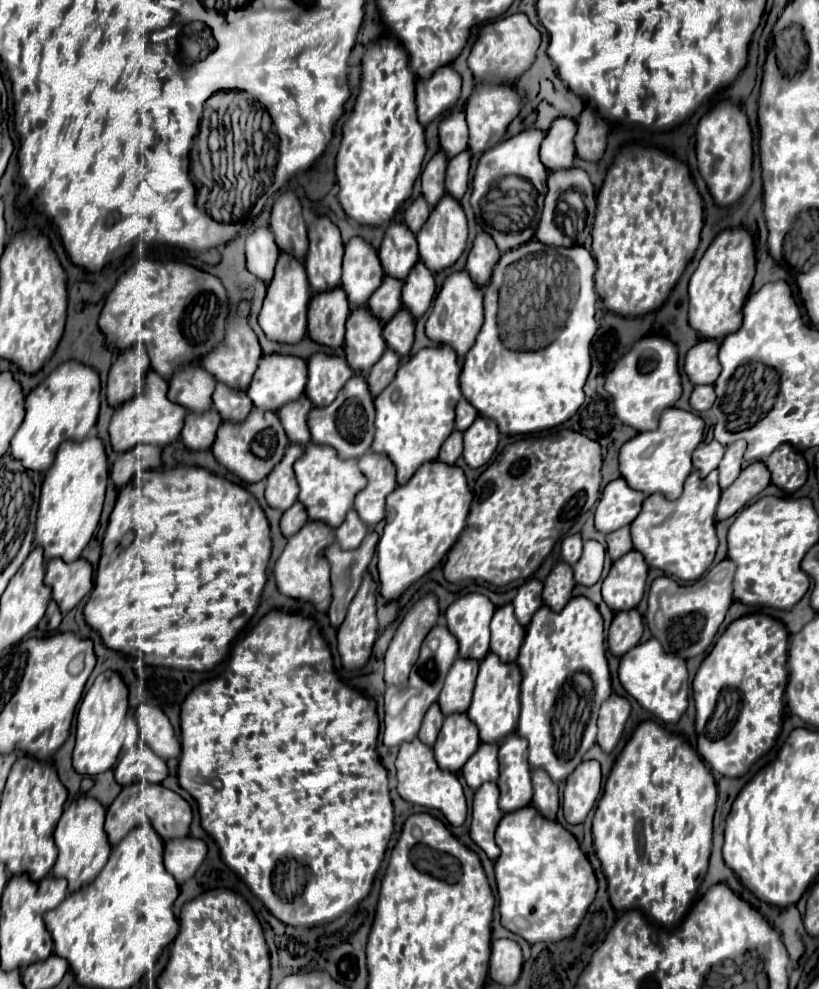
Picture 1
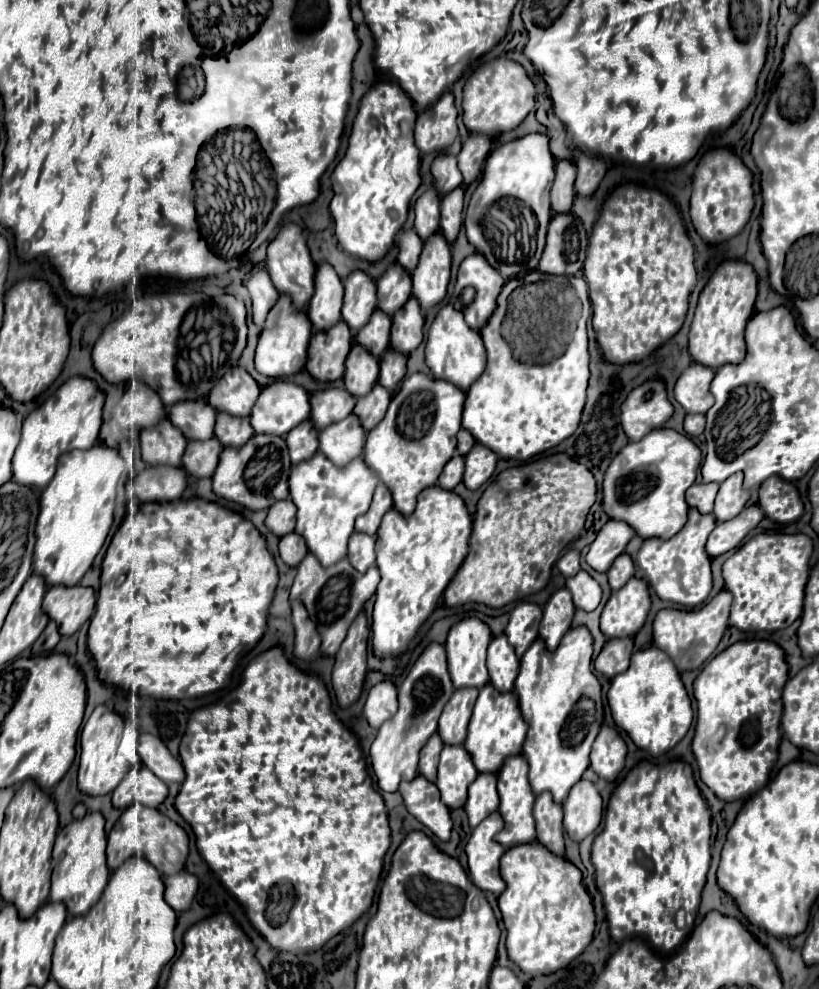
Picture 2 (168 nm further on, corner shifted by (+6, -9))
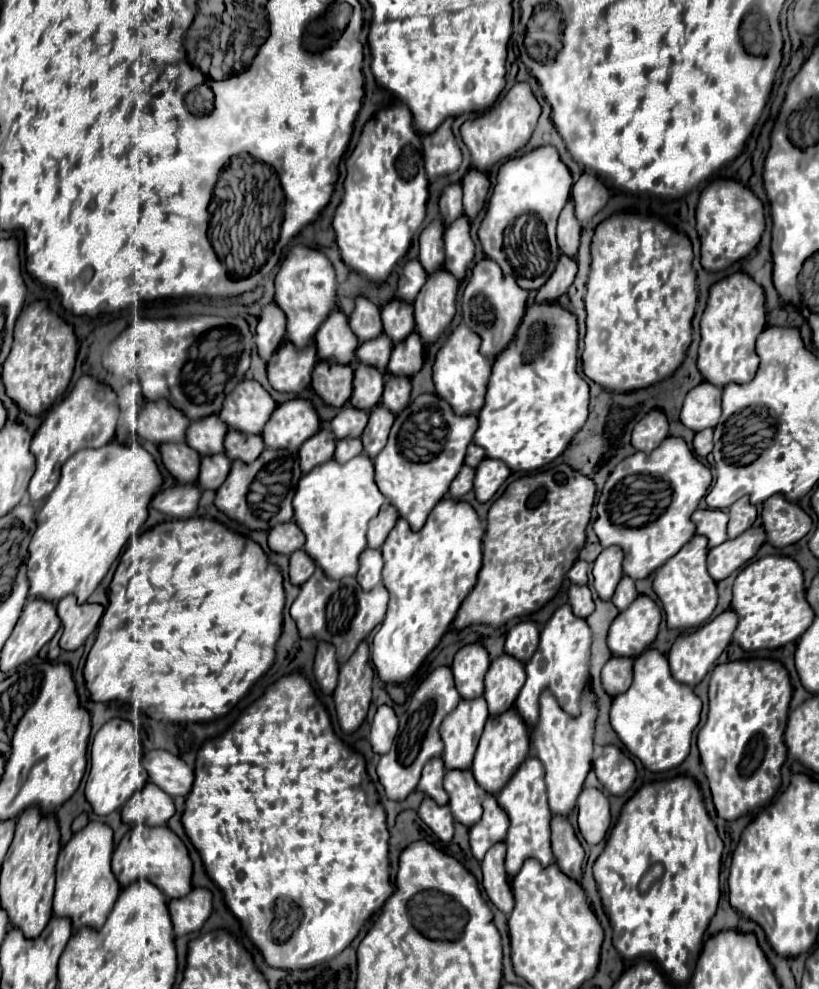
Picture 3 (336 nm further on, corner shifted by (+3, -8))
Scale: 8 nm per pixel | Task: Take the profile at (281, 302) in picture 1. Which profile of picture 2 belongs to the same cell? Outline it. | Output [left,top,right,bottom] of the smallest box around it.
[255,295,313,379]

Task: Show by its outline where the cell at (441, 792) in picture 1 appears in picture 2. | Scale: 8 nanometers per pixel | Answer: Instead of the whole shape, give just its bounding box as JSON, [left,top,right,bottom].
[399,775,451,841]

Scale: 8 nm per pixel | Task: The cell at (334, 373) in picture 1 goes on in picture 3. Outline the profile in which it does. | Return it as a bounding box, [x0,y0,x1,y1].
[328,404,368,440]

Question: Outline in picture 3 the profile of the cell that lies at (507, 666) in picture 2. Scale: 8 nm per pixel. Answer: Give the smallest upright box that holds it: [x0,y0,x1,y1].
[484,652,526,712]

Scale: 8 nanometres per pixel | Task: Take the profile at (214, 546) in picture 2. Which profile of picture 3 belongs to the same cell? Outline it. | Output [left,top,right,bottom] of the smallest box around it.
[84,516,284,724]

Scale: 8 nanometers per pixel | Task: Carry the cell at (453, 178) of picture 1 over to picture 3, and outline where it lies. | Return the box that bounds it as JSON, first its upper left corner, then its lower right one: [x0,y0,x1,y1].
[444,214,474,280]

